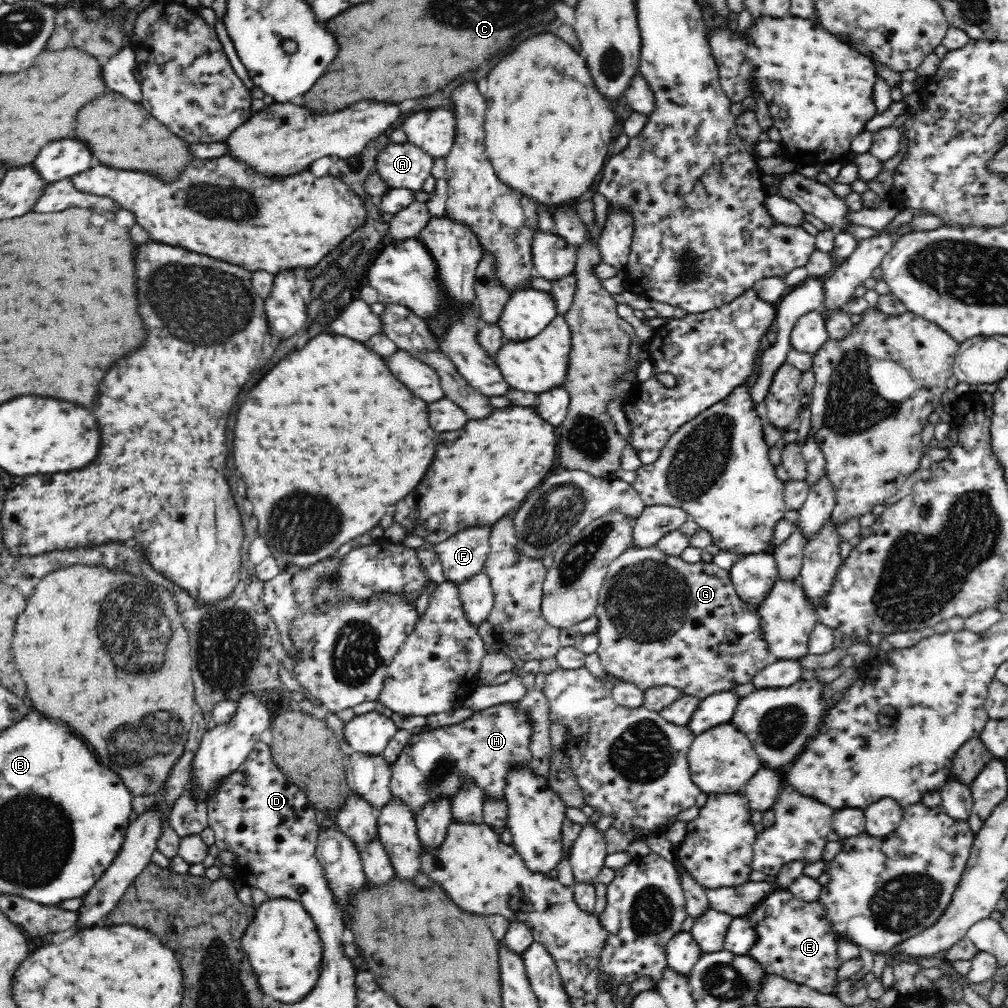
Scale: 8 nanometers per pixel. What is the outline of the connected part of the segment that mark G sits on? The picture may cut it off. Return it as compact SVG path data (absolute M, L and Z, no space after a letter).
M656 545L648 548L630 546L613 563L610 563L608 574L599 592L599 605L595 615L599 620L596 633L600 639L597 654L600 656L602 665L604 665L605 672L613 678L634 684L642 691L654 686L670 686L676 688L683 695L704 700L704 698L714 694L728 692L742 684L751 683L760 670L764 670L766 666L770 666L775 662L775 659L768 652L768 645L764 642L764 637L762 637L762 629L760 629L761 616L758 609L738 597L738 593L736 593L736 589L734 589L734 585L730 580L730 573L727 570L716 566L712 561L687 563L680 557L666 555L666 553L658 551Z

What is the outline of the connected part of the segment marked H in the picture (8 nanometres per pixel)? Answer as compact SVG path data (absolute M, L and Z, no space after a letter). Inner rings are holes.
M514 703L500 704L474 712L460 724L412 735L391 766L392 800L406 804L418 816L426 804L438 800L452 802L462 786L476 783L485 802L504 802L509 772L528 767L532 760L530 743L534 728L528 714L527 709L518 708Z

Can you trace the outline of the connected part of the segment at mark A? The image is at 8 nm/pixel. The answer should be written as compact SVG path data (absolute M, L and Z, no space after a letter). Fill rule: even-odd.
M391 143L377 156L376 171L389 189L421 191L432 175L435 158L412 143Z

